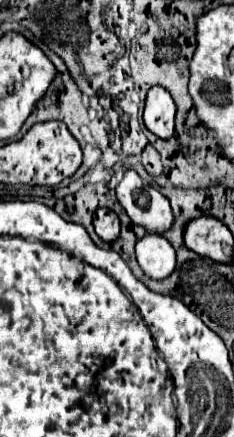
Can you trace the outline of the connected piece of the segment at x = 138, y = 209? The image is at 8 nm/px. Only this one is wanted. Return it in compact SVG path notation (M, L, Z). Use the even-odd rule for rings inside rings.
M134 169L124 171L122 181L116 185L116 197L132 223L146 227L148 233L160 233L172 225L174 215L168 199Z

